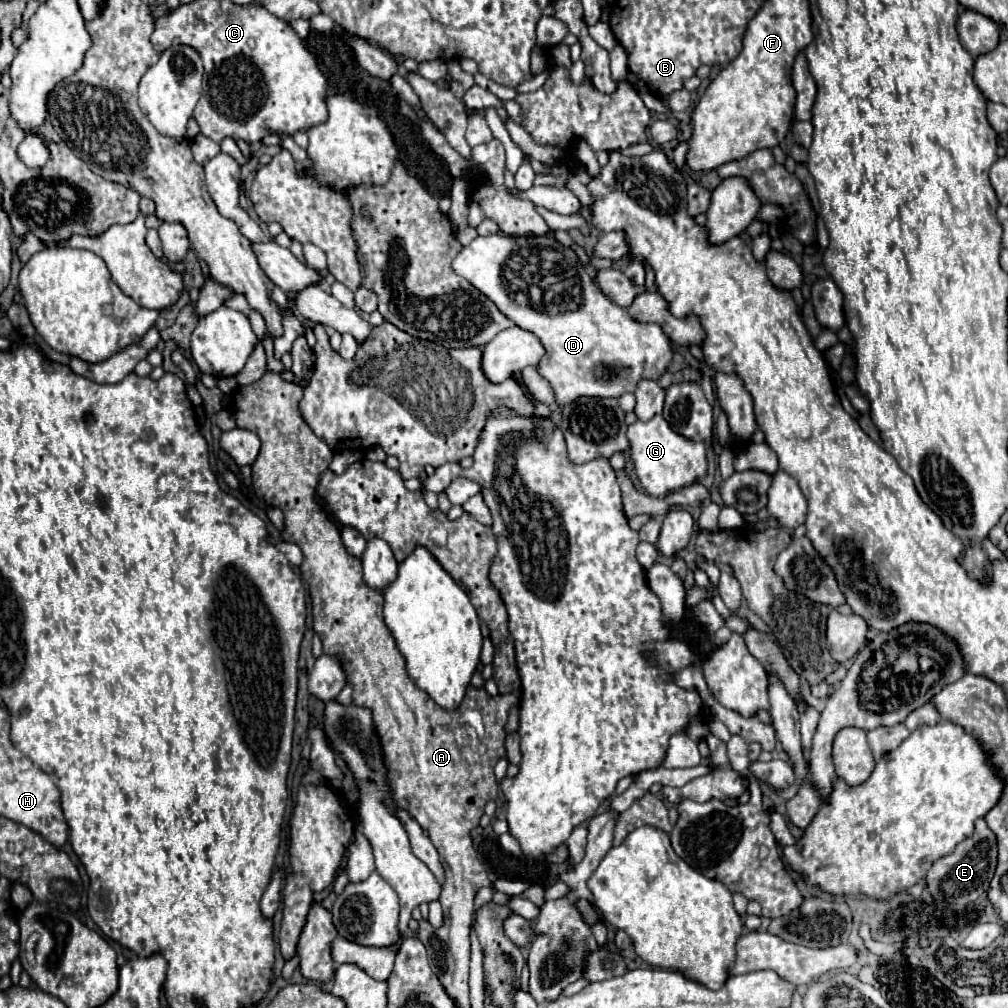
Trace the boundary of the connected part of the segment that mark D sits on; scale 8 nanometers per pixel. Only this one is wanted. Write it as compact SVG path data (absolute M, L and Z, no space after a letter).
M550 235L476 237L456 255L452 269L484 293L514 325L540 339L546 353L536 371L552 385L558 405L568 405L578 397L634 393L640 379L658 379L672 361L670 339L662 327L634 321L624 307L598 289L576 253Z

